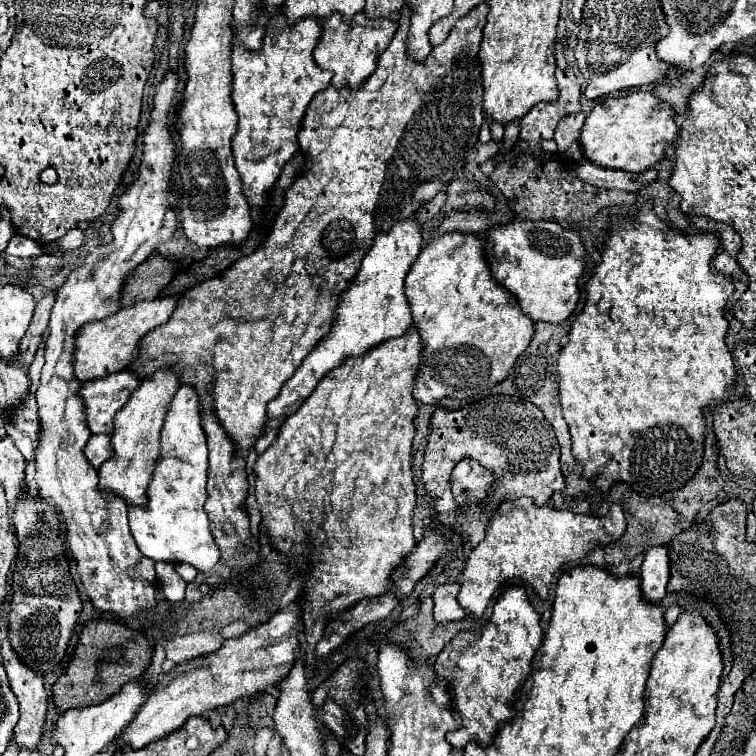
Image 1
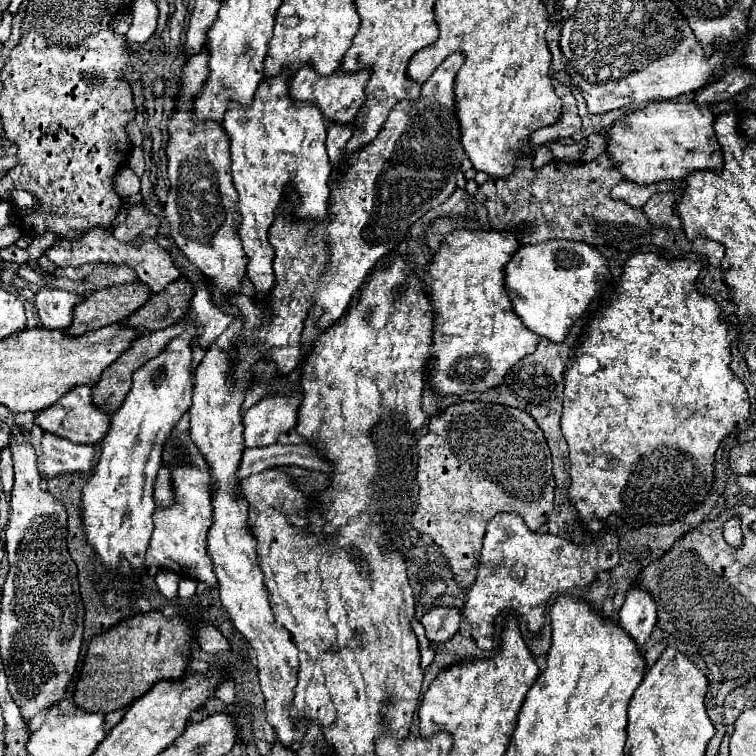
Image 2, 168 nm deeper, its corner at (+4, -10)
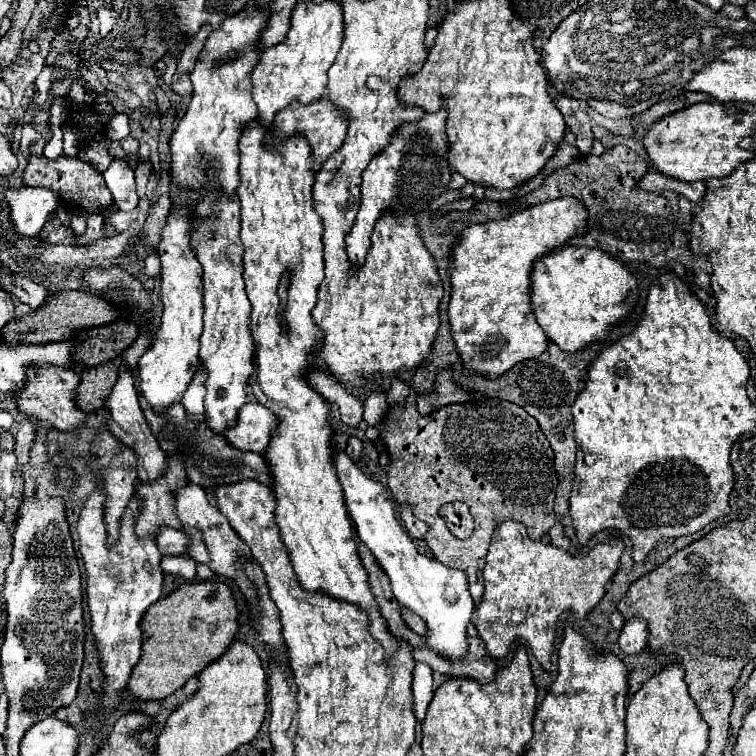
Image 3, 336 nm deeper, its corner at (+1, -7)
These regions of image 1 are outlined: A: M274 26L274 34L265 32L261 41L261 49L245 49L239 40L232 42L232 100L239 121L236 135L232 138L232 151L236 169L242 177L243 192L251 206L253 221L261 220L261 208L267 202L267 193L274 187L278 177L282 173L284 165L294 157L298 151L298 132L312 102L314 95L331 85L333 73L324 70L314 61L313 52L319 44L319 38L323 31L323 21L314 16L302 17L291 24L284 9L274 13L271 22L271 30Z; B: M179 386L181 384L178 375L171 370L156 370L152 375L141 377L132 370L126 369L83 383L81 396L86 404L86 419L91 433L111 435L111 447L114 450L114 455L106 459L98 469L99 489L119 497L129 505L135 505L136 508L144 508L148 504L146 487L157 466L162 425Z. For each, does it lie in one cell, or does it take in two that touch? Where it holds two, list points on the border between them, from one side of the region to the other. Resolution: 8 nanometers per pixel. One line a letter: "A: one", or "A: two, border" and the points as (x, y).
A: one
B: two, border (144, 377), (131, 392), (126, 403), (114, 415), (111, 435)

